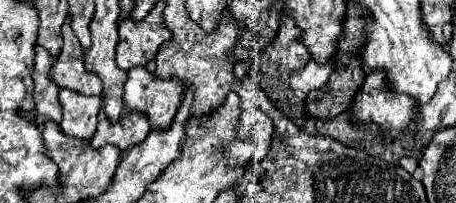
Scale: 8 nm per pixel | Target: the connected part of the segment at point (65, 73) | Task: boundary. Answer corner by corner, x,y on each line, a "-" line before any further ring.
71,19
63,23
63,47
61,55
57,55
55,65
51,69
51,79
59,87
69,87
83,95
101,95
101,79
97,75
89,75
85,71
83,51
77,35
73,35

